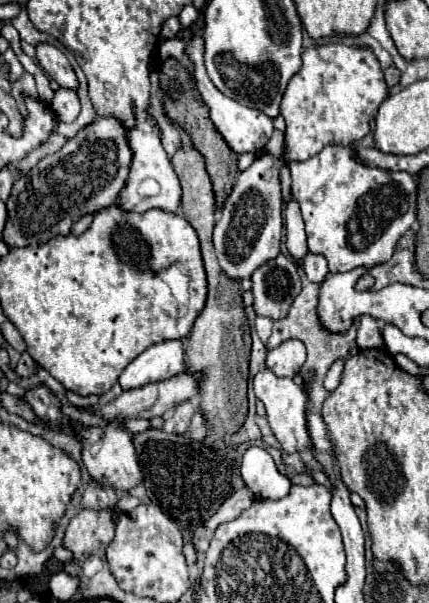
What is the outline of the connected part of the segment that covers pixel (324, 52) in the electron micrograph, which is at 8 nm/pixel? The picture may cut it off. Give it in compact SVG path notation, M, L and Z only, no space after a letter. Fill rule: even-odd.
M341 43L313 45L303 53L301 69L291 77L281 101L281 115L287 123L285 161L309 159L327 145L351 145L369 133L369 123L377 115L377 107L387 99L387 85L379 61L369 49L353 49Z

